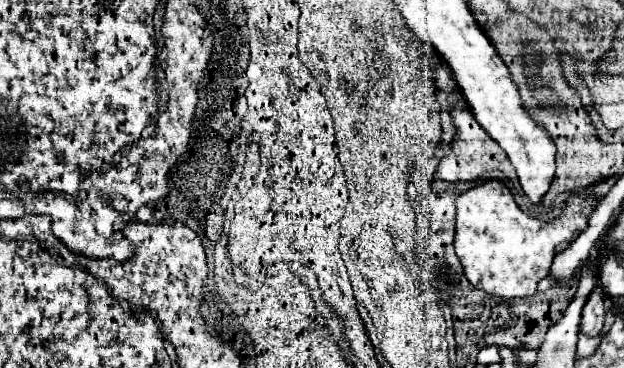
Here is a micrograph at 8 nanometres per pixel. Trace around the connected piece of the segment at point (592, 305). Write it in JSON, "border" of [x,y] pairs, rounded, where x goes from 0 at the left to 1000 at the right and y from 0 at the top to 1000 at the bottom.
{"border":[[[954,777],[947,804],[941,810],[941,826],[934,832],[931,897],[944,913],[954,913],[963,902],[966,875],[970,875],[970,804],[963,777]]]}

